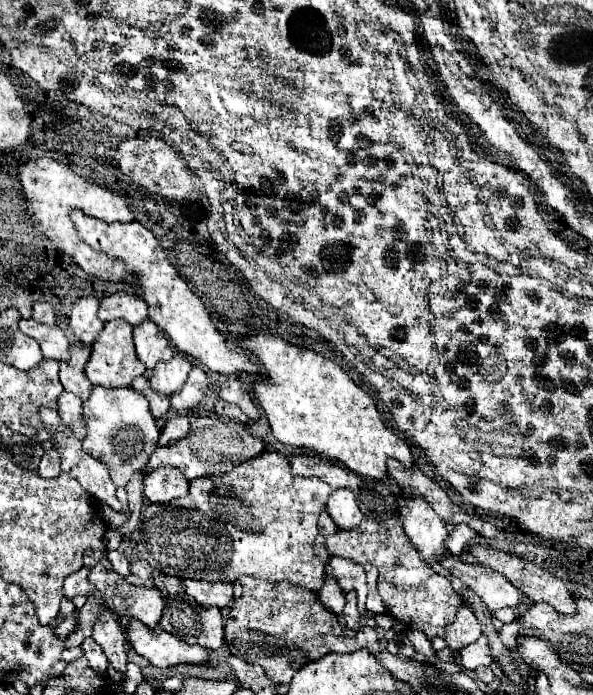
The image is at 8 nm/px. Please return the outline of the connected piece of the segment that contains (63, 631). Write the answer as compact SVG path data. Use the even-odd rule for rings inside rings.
M73 614L65 618L55 629L54 633L58 637L67 638L70 633L74 631L76 627L76 617Z

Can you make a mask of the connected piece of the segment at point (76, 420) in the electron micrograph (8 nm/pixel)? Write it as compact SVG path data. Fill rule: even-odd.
M62 392L58 398L58 414L64 424L68 424L76 438L86 438L86 420L82 420L82 400L70 392Z

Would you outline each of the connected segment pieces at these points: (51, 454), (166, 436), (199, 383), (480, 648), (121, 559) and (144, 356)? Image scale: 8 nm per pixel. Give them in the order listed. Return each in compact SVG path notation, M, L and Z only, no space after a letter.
M54 448L44 452L40 466L38 466L38 474L42 478L56 478L60 474L60 458L58 458L58 452Z
M178 414L174 418L170 418L162 430L162 438L158 446L166 446L170 444L170 440L182 440L186 438L190 430L190 416L188 414Z
M194 366L190 370L190 376L188 376L188 382L184 384L184 388L178 394L170 396L172 408L174 410L192 410L192 408L196 408L204 400L208 390L210 390L208 374L202 368Z
M480 636L474 644L468 644L460 650L460 666L466 670L476 670L478 666L490 666L492 658L488 654L488 640Z
M112 550L112 552L108 552L108 560L112 562L112 570L114 572L118 572L120 576L128 576L130 574L130 564L128 564L128 560L126 560L126 556L124 554L120 554L120 552L116 552L116 550Z
M146 320L142 326L134 328L134 344L136 354L142 364L146 364L148 370L154 370L156 364L172 360L174 348L168 336L150 320Z

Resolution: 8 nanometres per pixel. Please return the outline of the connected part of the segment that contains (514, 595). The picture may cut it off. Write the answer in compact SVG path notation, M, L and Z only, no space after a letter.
M450 556L442 560L442 566L456 578L460 578L470 590L474 590L490 608L490 612L496 612L498 608L520 608L524 602L524 594L518 592L504 576L498 572L486 568L486 566L474 566L464 564L458 556Z

